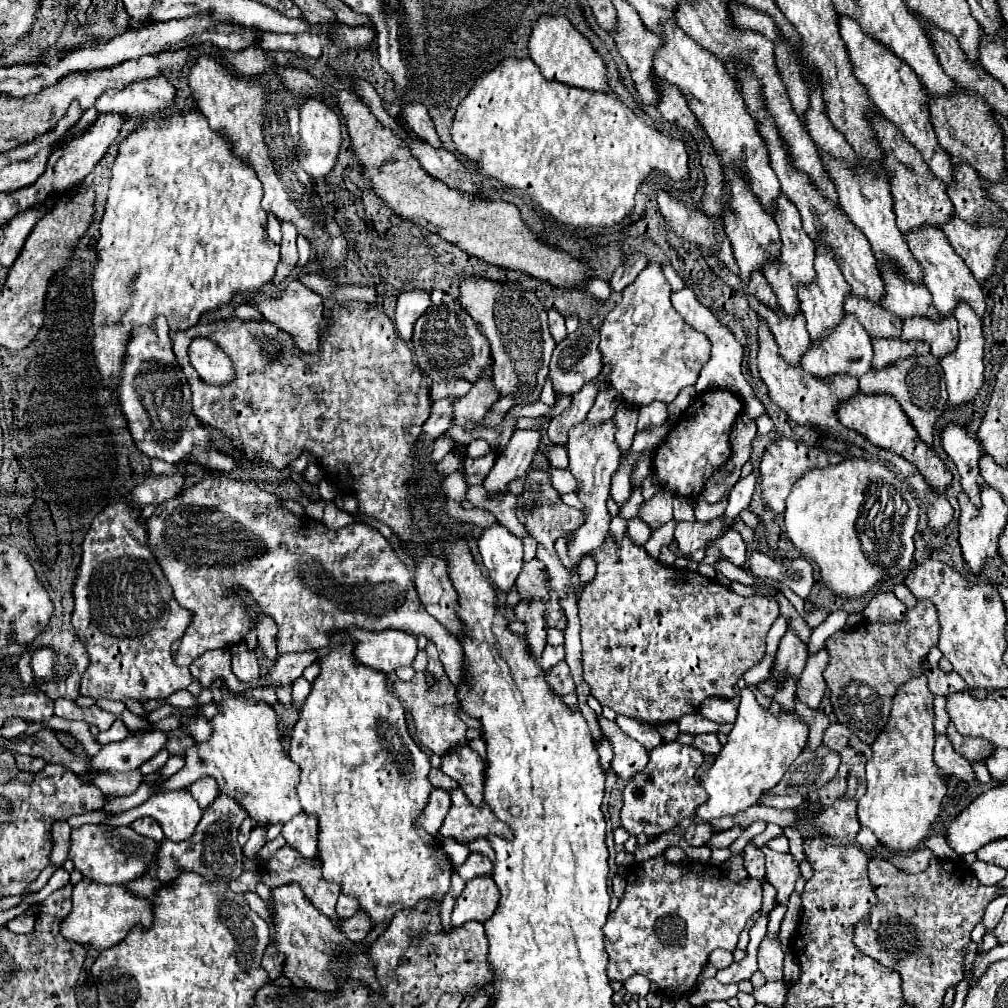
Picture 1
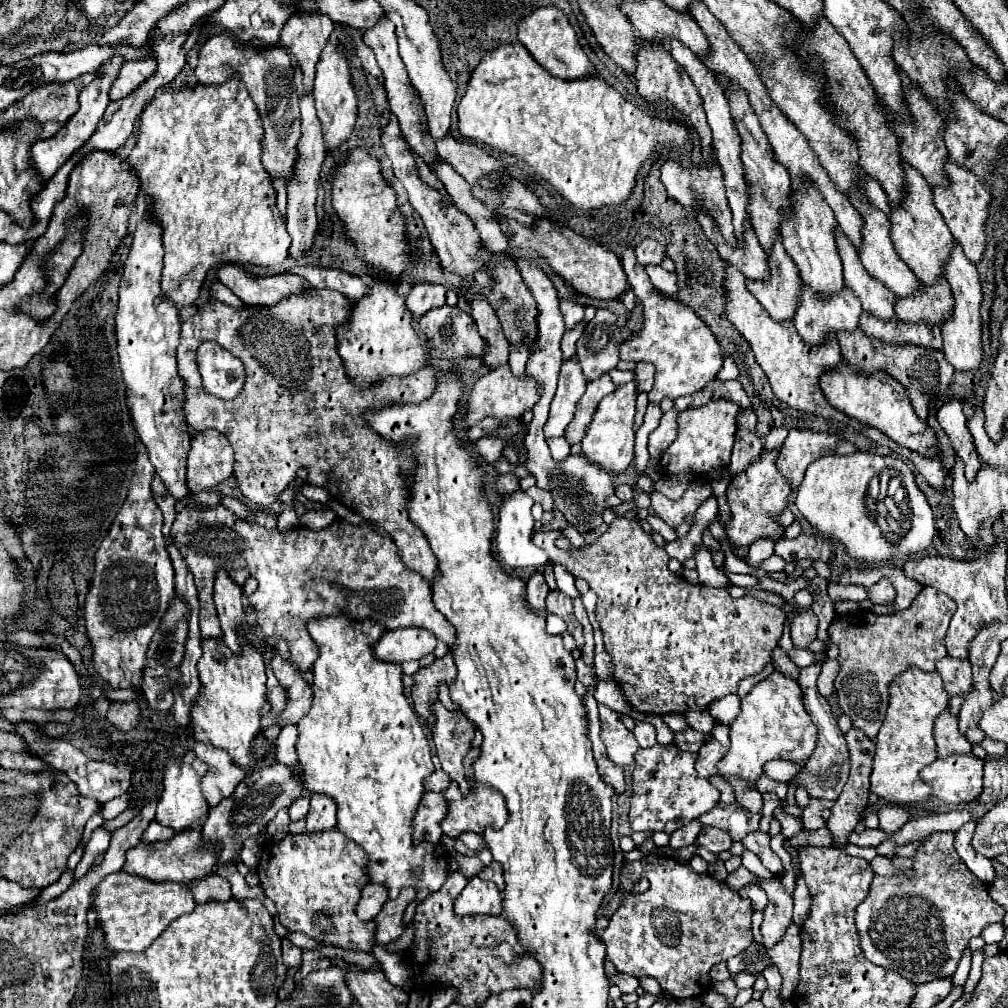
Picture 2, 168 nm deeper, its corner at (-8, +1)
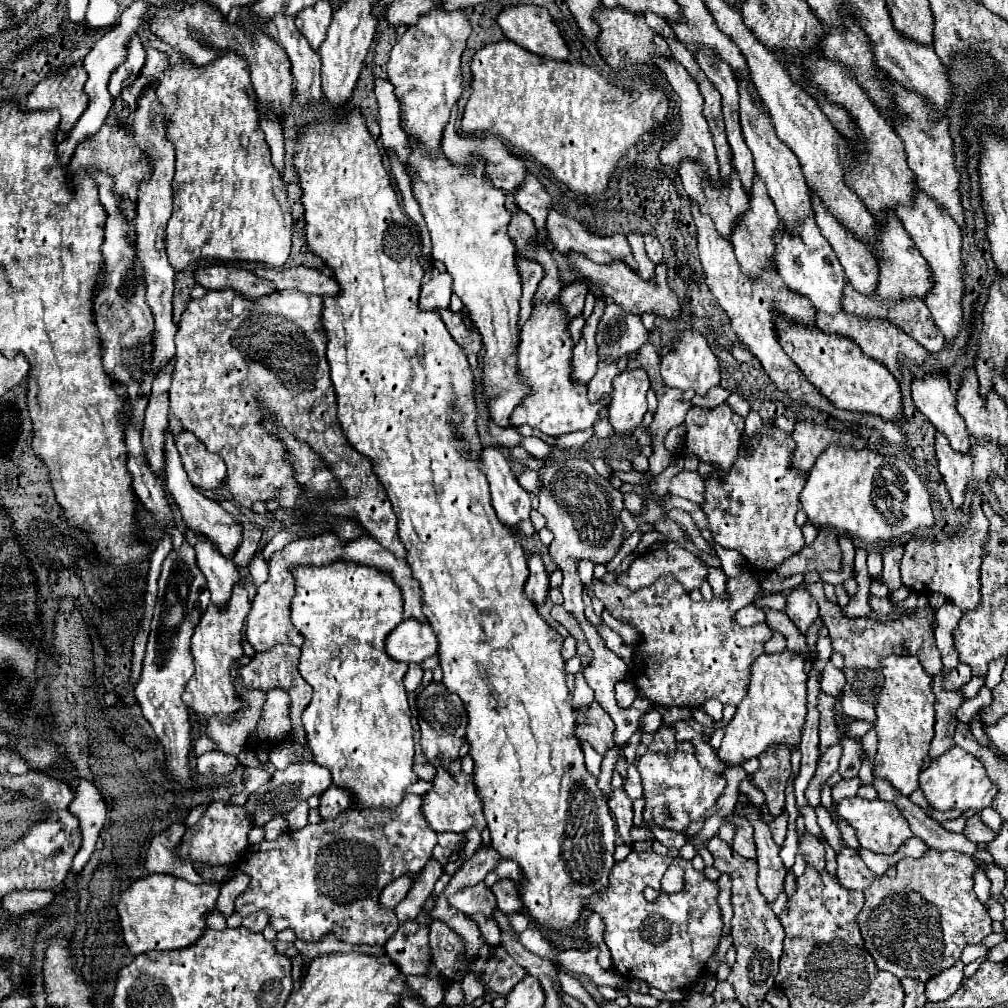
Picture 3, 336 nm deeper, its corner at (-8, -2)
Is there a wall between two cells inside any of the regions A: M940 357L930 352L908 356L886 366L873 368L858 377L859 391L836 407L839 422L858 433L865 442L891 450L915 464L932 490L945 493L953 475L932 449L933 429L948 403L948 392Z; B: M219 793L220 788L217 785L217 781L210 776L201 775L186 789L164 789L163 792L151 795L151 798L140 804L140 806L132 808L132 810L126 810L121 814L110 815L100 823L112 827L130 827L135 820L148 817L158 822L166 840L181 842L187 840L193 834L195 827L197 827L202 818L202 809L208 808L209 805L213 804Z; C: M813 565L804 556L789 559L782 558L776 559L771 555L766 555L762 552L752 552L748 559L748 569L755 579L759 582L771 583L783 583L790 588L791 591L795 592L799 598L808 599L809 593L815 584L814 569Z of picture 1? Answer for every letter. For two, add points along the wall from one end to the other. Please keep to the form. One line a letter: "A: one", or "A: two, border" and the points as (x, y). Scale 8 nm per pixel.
A: two, border (859, 391), (874, 394), (888, 393), (898, 403), (918, 435), (931, 447)
B: two, border (186, 788), (193, 798), (202, 808)
C: one

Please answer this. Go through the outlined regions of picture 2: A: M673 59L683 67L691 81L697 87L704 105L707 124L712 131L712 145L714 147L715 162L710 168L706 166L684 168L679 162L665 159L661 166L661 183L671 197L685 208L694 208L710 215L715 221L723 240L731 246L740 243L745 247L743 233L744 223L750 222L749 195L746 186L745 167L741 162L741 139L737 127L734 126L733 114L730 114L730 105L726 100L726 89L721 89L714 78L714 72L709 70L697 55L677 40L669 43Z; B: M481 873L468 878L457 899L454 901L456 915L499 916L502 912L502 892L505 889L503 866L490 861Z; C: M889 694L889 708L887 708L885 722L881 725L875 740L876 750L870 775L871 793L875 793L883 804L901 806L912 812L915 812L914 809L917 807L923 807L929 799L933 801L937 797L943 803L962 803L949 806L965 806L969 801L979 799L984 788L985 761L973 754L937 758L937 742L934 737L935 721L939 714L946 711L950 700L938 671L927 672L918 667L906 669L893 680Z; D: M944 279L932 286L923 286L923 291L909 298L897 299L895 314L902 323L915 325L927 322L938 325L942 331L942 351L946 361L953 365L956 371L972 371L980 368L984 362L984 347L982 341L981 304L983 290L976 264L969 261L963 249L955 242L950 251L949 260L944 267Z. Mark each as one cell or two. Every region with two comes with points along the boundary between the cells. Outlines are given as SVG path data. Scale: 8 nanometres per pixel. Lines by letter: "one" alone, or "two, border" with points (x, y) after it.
A: two, border (715, 160), (723, 178), (726, 199), (731, 212), (731, 224), (738, 242)
B: two, border (475, 876), (488, 879), (501, 892)
C: two, border (937, 759), (919, 773), (920, 778), (932, 791), (931, 795), (933, 798)
D: two, border (945, 277), (950, 286), (954, 302), (952, 314), (940, 328)

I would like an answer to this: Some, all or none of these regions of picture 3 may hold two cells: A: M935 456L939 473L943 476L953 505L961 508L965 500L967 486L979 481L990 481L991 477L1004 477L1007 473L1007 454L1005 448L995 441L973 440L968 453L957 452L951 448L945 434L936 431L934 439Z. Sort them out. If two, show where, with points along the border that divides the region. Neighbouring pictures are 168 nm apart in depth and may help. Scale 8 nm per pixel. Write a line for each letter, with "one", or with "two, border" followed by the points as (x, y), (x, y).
A: one

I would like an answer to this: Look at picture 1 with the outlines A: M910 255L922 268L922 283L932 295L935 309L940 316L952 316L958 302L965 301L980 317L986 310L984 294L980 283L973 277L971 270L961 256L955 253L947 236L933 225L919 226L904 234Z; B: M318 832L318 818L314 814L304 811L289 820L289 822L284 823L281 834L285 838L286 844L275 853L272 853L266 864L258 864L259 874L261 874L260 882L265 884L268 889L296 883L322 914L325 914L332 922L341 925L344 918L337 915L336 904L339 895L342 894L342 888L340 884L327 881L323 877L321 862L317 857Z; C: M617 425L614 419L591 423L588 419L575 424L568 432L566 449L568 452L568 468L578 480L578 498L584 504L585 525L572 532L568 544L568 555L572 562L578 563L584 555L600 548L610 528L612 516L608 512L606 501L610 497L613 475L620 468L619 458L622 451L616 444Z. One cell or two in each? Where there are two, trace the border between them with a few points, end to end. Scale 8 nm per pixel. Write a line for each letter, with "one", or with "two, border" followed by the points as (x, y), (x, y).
A: one
B: two, border (286, 844), (289, 843), (304, 857), (316, 857)
C: one

